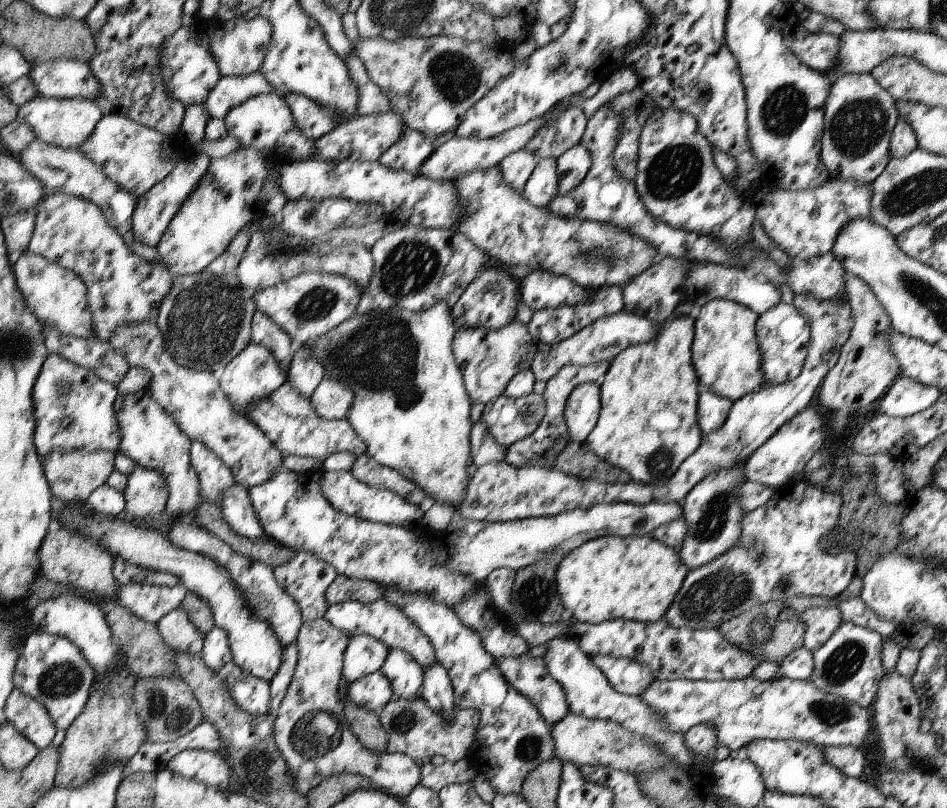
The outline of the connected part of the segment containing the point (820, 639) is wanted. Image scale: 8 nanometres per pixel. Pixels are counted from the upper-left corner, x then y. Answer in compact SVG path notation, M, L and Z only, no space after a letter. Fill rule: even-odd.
M816 607L808 609L802 616L804 620L804 648L815 651L840 628L843 623L842 614L838 607Z

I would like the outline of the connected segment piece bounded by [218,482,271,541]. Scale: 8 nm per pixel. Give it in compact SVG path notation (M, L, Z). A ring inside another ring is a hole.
M235 482L230 488L226 488L224 498L218 506L224 520L236 534L251 541L263 537L271 539L262 530L261 521L258 520L256 509L250 500L250 490L245 485Z

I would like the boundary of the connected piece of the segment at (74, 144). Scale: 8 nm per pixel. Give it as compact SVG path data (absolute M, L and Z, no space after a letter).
M37 95L20 107L20 110L17 111L17 118L30 124L30 128L33 128L37 138L48 142L48 144L56 144L62 148L80 149L80 146L93 134L94 128L97 128L100 120L104 118L104 114L95 100Z

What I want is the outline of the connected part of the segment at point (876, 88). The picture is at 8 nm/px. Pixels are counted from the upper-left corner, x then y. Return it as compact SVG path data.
M871 73L843 74L833 78L830 94L824 102L824 128L822 150L820 150L822 162L828 168L829 178L832 180L852 179L856 182L872 184L884 172L890 160L888 150L898 117L895 98L876 82Z

